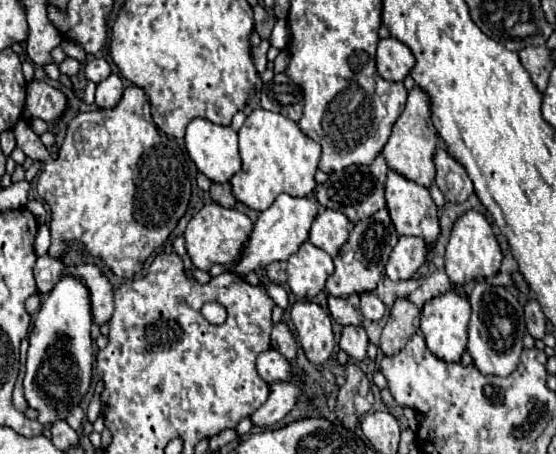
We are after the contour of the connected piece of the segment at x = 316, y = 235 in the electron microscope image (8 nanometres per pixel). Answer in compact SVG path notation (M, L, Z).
M322 209L310 227L308 241L320 249L324 249L330 257L336 257L340 247L346 243L350 231L350 221L344 213Z

